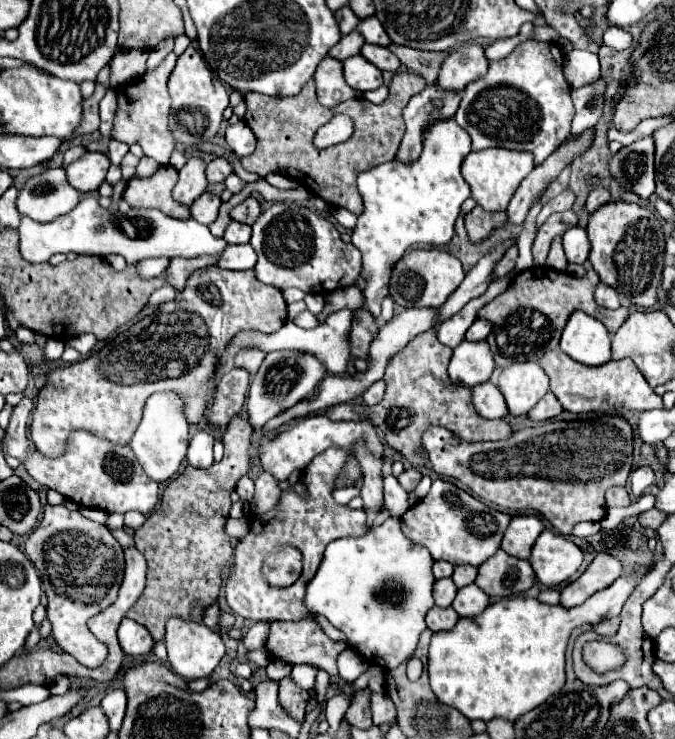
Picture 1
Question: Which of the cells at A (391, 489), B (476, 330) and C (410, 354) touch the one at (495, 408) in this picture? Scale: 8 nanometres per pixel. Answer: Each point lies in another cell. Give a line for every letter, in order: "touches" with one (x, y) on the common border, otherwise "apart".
A: apart
B: apart
C: touches (480, 414)

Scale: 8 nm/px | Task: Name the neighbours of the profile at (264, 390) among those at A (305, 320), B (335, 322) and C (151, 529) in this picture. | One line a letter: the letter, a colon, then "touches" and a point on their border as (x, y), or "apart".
A: apart
B: touches (301, 352)
C: touches (249, 423)

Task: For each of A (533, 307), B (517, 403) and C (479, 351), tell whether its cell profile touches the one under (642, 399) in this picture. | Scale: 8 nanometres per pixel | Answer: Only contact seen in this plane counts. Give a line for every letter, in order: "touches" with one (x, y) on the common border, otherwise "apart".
A: touches (547, 350)
B: touches (546, 374)
C: apart

